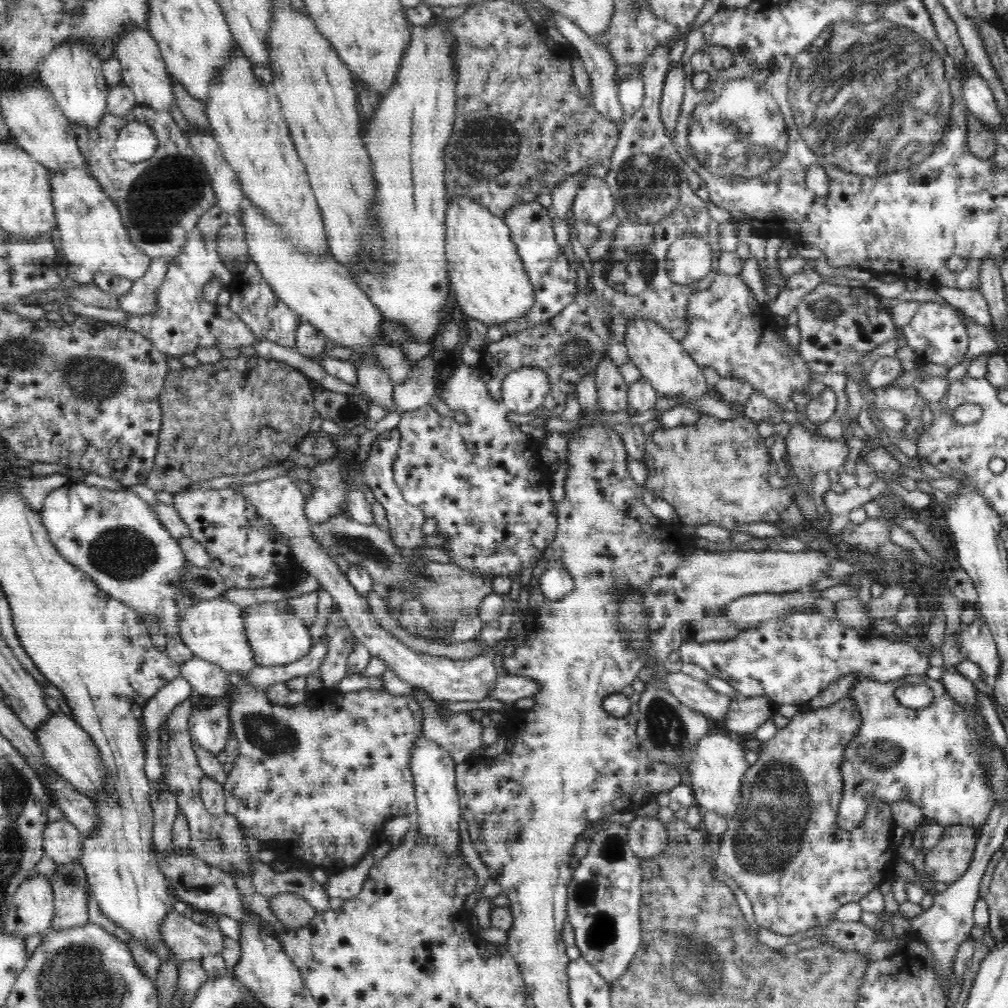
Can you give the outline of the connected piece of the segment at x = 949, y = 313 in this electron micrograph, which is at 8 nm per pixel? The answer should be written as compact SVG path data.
M921 302L917 313L904 326L903 333L908 341L908 351L916 353L916 363L934 362L948 369L964 360L969 348L967 316L950 303Z

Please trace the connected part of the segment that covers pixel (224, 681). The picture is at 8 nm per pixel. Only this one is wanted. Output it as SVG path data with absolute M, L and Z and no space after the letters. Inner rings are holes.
M195 655L181 663L180 670L194 692L204 696L224 696L224 688L228 688L228 680L232 679L231 672Z

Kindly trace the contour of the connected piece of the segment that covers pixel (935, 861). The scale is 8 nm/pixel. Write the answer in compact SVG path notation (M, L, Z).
M956 824L956 828L944 828L944 834L938 844L925 853L925 872L933 882L956 882L970 866L975 853L977 839L974 828L964 828L963 824Z

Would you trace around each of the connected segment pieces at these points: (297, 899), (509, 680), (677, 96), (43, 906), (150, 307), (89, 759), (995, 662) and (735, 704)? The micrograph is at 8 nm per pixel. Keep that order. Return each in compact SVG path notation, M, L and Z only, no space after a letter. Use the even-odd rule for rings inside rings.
M296 893L277 894L269 900L269 908L290 931L304 928L317 913L304 897Z
M497 674L496 686L492 688L492 694L488 697L503 702L515 703L520 698L533 698L538 690L540 690L540 687L528 677Z
M681 61L669 68L660 104L660 117L667 129L667 135L674 141L674 128L677 126L685 89L685 69Z
M36 873L16 889L7 918L3 922L4 933L14 933L24 939L48 934L55 914L51 881Z
M152 260L146 274L132 281L128 294L119 297L120 305L126 314L152 313L156 309L157 290L164 282L171 260Z
M50 713L48 720L40 724L34 736L37 736L41 754L48 766L56 774L66 779L74 788L91 799L100 793L100 784L104 780L104 767L100 764L100 751L92 742L92 738L81 728L72 716L64 713Z
M979 614L971 624L962 625L959 642L966 659L978 664L982 676L987 681L992 681L1000 674L1000 653L996 648L994 635Z
M767 696L742 697L733 700L725 712L724 726L731 735L754 733L764 726L766 720L778 712L775 704Z

